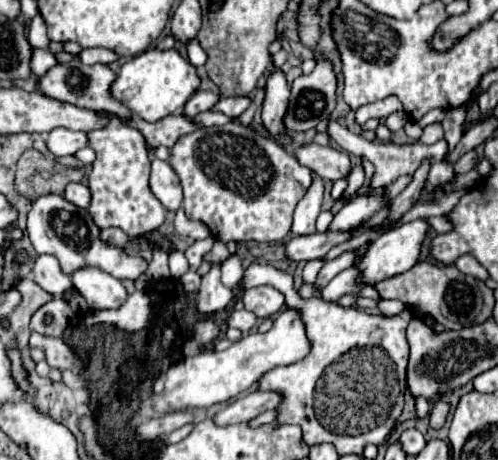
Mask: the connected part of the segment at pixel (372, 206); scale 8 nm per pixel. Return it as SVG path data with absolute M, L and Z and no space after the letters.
M357 197L345 203L345 207L335 215L329 229L333 231L353 231L361 227L375 211L379 211L389 201L385 197Z

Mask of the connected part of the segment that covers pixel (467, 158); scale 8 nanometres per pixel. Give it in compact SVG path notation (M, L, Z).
M469 151L465 153L457 163L455 163L455 175L463 175L463 173L469 173L477 163L477 155L475 151Z

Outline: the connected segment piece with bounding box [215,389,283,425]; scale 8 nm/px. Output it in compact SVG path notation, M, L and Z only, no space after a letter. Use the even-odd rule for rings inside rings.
M253 391L247 397L237 399L229 407L225 407L221 413L215 415L215 423L219 425L233 425L241 421L249 421L257 415L261 415L267 409L275 409L283 401L283 395L277 391Z

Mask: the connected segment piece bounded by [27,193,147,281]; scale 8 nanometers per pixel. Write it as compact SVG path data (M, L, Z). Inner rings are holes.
M47 193L31 203L31 211L27 215L27 233L35 247L35 251L55 255L65 273L75 271L75 267L95 265L117 279L137 279L145 273L147 263L141 257L127 257L119 247L105 247L99 239L99 227L95 227L91 215L85 209L75 207L63 195Z

